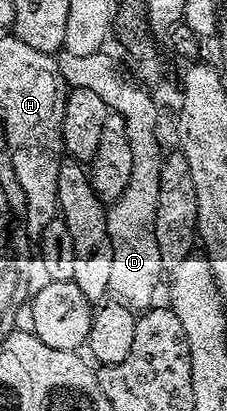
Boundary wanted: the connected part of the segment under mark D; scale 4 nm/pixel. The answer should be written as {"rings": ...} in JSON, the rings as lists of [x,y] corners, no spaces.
{"rings":[[[63,49],[57,55],[58,67],[62,73],[62,78],[67,84],[73,83],[80,88],[88,88],[104,100],[104,104],[113,113],[124,116],[126,127],[128,128],[128,140],[132,144],[132,176],[130,183],[126,185],[121,196],[113,199],[109,203],[106,211],[106,227],[108,236],[112,244],[112,276],[110,277],[109,293],[117,301],[123,302],[135,312],[151,309],[155,305],[154,293],[158,290],[158,281],[163,281],[164,263],[160,256],[160,248],[156,244],[156,204],[158,203],[158,180],[160,178],[160,168],[164,157],[164,149],[158,143],[158,134],[154,129],[158,126],[158,106],[154,103],[152,95],[141,90],[138,86],[133,86],[118,71],[118,62],[112,55],[106,54],[105,49],[92,52],[88,56],[72,56],[72,52]]]}

